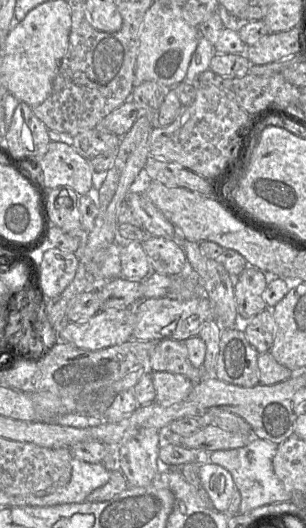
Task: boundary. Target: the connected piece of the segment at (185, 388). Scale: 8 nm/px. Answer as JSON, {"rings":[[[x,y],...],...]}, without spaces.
{"rings":[[[152,372],[152,381],[156,391],[155,402],[170,406],[185,399],[194,383],[186,376],[170,372]]]}

